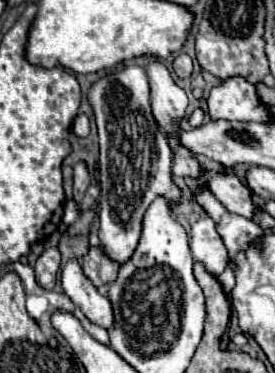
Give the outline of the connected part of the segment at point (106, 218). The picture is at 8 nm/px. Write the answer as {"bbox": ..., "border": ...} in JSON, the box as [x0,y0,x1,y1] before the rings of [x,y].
{"bbox":[89,65,181,265],"border":[[[127,65],[121,71],[105,75],[91,87],[89,101],[95,111],[101,147],[101,249],[111,261],[123,265],[137,247],[141,235],[141,219],[153,197],[163,195],[167,201],[177,201],[181,191],[171,179],[171,147],[151,113],[149,81],[141,67]]]}

